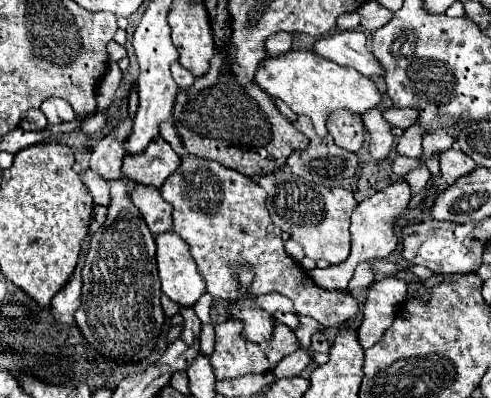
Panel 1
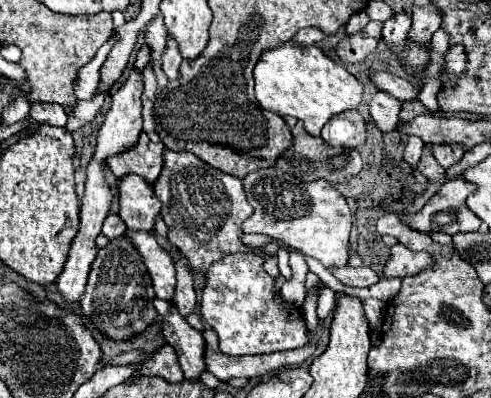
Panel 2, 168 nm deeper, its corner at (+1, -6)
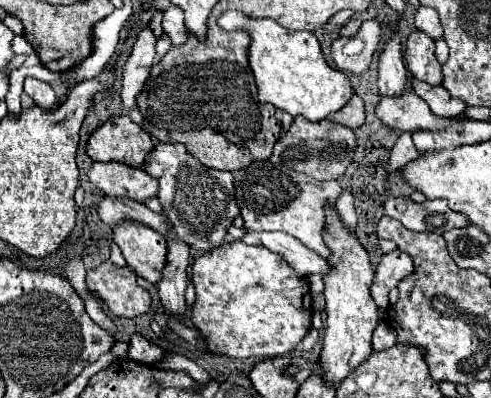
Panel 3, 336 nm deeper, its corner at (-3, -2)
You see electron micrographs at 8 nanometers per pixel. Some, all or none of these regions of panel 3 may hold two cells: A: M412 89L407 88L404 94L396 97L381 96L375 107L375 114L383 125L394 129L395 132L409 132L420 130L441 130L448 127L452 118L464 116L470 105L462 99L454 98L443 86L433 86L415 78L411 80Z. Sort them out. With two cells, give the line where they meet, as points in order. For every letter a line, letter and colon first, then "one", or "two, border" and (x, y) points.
A: two, border (411, 90), (435, 114), (451, 118)

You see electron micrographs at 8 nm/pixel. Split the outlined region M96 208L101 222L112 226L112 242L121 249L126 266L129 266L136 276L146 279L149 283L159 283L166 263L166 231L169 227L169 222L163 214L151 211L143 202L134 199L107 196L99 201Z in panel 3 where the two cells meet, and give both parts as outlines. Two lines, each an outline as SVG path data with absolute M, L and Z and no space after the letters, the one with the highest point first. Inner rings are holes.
M103 197L97 205L97 214L102 223L115 226L123 220L134 220L152 227L158 233L166 236L169 222L162 213L155 213L147 208L143 202L137 202L129 198Z
M123 220L112 226L112 242L119 246L126 266L129 266L136 276L140 276L154 285L160 282L166 263L166 236L139 221Z

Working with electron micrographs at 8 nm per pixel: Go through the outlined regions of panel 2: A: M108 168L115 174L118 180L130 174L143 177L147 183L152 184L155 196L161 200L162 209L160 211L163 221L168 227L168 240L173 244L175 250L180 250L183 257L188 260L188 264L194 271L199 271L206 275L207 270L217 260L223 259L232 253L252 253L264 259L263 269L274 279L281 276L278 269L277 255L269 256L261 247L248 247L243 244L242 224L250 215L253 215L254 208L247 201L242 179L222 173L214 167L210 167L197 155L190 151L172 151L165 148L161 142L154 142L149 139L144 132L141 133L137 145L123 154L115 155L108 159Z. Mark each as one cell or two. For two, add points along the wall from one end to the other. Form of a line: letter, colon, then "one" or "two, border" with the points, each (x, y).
A: two, border (166, 148), (162, 155), (162, 168), (152, 184)

